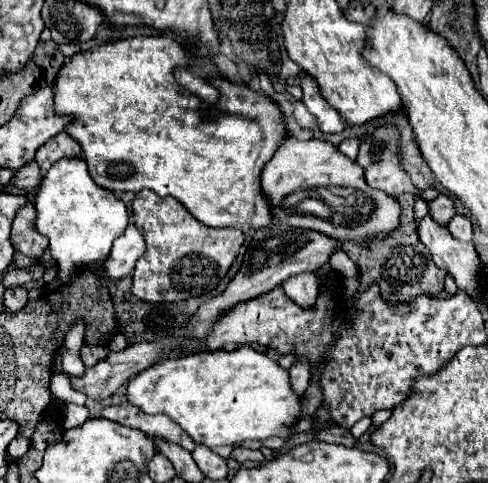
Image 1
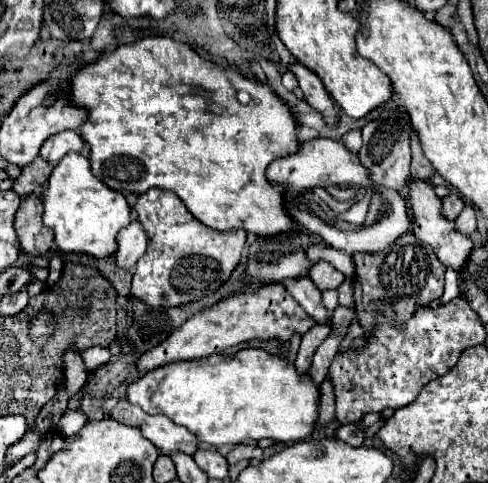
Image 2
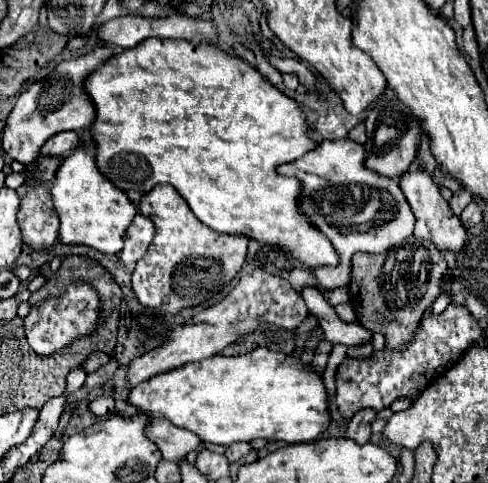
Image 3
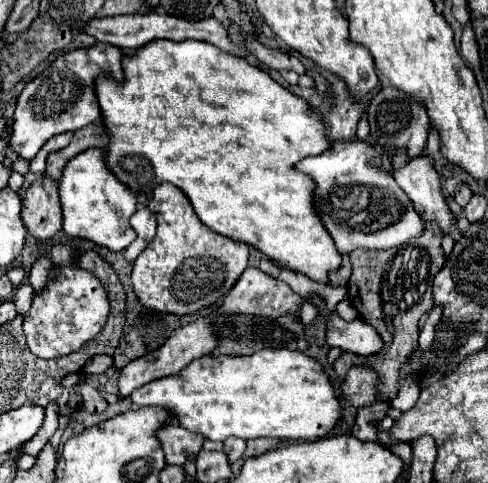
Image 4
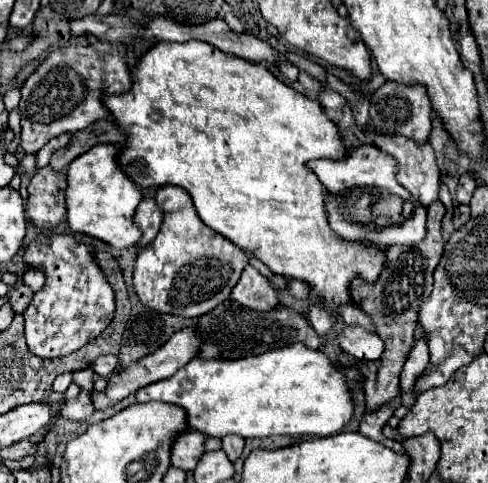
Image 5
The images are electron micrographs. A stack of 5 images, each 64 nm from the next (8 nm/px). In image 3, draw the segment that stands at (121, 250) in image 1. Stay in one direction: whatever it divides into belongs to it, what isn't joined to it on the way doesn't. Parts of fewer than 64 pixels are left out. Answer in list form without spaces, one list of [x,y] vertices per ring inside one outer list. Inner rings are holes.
[[[138,212],[134,216],[132,224],[128,226],[128,236],[126,236],[124,248],[120,252],[120,260],[126,266],[134,266],[144,256],[152,238],[154,238],[154,224],[150,222],[150,218],[146,218],[142,212]]]

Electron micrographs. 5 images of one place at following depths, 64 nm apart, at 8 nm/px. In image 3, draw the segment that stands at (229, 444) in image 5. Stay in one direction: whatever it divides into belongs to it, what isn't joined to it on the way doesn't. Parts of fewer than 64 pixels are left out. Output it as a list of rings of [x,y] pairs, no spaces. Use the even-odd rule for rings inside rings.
[[[230,444],[230,446],[226,448],[226,458],[228,458],[230,462],[238,462],[238,460],[244,458],[248,452],[250,452],[250,444]]]

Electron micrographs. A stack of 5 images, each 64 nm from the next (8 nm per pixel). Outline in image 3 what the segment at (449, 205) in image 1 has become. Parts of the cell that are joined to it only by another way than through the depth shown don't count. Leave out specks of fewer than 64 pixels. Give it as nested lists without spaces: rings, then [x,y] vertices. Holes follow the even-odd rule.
[[[458,188],[458,190],[452,194],[452,202],[450,202],[452,212],[454,212],[454,214],[460,214],[460,212],[468,206],[470,200],[472,200],[472,194],[470,194],[466,188]]]

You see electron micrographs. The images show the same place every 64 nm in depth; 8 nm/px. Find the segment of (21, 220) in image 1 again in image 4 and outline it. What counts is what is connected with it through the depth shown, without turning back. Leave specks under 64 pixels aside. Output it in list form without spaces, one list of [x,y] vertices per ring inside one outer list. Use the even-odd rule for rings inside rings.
[[[40,176],[22,200],[22,220],[28,234],[38,240],[50,240],[60,228],[60,196],[56,188],[58,180]]]

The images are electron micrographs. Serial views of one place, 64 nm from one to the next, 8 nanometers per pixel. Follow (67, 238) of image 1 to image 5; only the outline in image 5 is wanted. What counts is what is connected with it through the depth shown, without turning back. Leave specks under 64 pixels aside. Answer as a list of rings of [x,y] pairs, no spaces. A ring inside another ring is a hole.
[[[98,144],[90,148],[68,166],[68,188],[66,188],[66,208],[68,208],[68,224],[74,232],[82,232],[94,236],[98,240],[108,242],[112,248],[130,248],[134,246],[142,232],[132,222],[132,214],[136,212],[142,192],[124,172],[120,172],[118,162],[120,146],[114,144]]]

